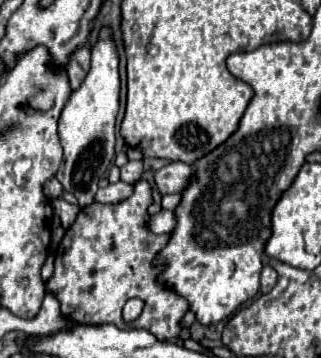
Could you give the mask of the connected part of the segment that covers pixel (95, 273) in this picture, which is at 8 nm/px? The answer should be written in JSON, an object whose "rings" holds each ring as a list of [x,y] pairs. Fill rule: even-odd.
{"rings":[[[146,180],[136,182],[134,186],[134,194],[118,204],[90,204],[86,208],[80,210],[76,222],[66,230],[58,252],[56,252],[56,260],[54,260],[54,274],[44,282],[46,284],[46,292],[52,294],[58,302],[60,302],[60,310],[68,320],[74,320],[74,324],[114,324],[118,328],[124,330],[132,330],[132,328],[144,328],[148,332],[152,332],[158,340],[172,340],[176,336],[180,336],[180,320],[188,310],[188,302],[174,294],[172,290],[156,284],[156,276],[160,274],[162,266],[154,266],[152,260],[154,256],[166,246],[168,242],[168,234],[152,234],[146,228],[146,220],[148,220],[148,204],[152,202],[152,188]],[[130,298],[142,298],[144,300],[144,310],[142,314],[134,320],[134,322],[124,322],[122,318],[122,308],[126,304],[126,300]]]}

